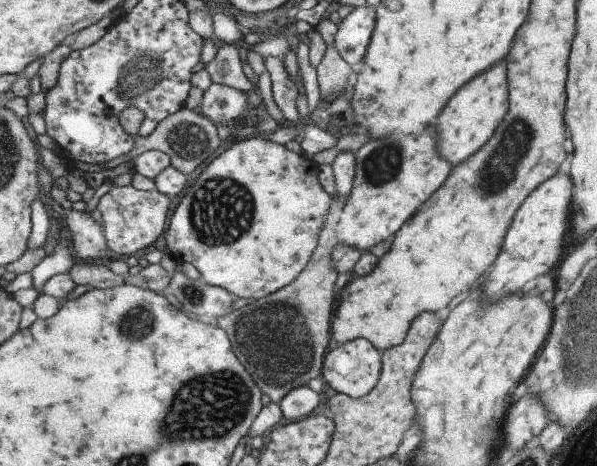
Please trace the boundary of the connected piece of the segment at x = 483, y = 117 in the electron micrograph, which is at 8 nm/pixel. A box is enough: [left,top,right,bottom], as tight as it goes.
[438,60,508,166]

